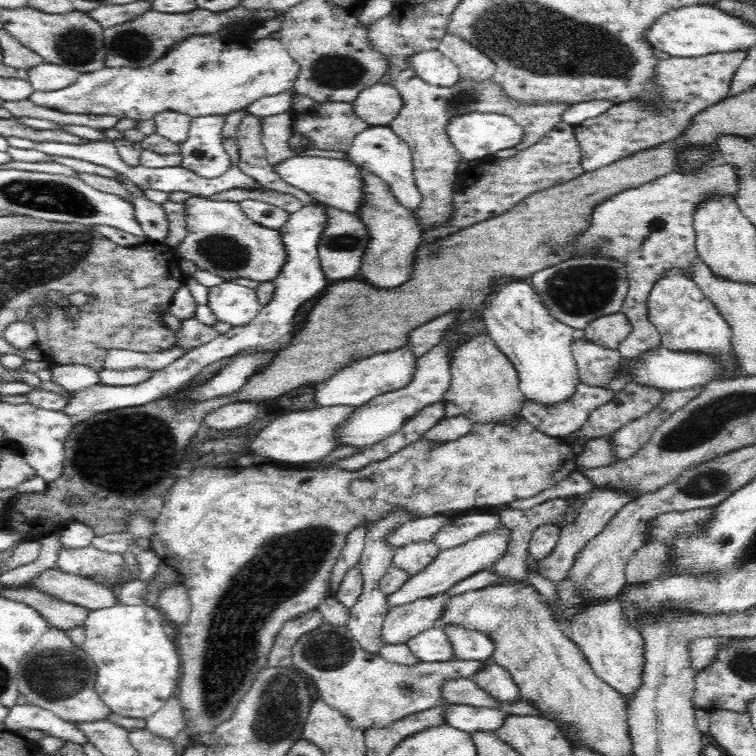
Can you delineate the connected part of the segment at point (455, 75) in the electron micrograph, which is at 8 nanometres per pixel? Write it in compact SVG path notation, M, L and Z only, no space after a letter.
M437 48L434 50L422 50L410 58L410 63L420 79L431 85L454 86L459 77L458 65L445 54L442 54Z

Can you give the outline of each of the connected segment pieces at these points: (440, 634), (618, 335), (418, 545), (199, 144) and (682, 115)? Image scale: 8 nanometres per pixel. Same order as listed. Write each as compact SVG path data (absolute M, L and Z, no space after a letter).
M439 625L408 639L406 645L419 661L448 662L448 660L458 660L454 655L454 647L450 645L448 637Z
M618 312L592 320L583 329L588 341L604 345L606 348L617 349L618 343L632 332L633 326L622 312Z
M431 541L413 542L395 549L393 564L413 575L426 568L439 552L437 544Z
M225 115L193 117L188 138L180 143L180 167L203 178L213 178L231 166L230 155L222 144Z
M738 50L694 58L671 56L660 60L654 72L654 81L662 87L662 92L656 100L620 102L612 105L604 114L575 125L581 166L586 172L593 172L682 136L696 114L727 98L732 77L746 56L748 52Z

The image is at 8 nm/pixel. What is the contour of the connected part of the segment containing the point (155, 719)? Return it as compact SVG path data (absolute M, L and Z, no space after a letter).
M175 695L168 698L164 707L147 719L145 729L166 740L176 738L186 728L186 719L180 699Z

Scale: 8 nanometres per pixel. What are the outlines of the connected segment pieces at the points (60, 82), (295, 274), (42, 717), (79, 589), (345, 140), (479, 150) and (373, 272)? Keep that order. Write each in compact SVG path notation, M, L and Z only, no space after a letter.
M42 63L29 68L27 81L36 91L53 91L71 85L79 75L76 69L54 63Z
M320 205L303 206L301 210L289 216L287 224L279 231L282 236L282 243L286 247L287 259L278 276L273 280L275 284L274 298L262 307L259 314L246 325L232 327L225 333L218 335L214 340L186 351L180 358L172 361L168 366L153 371L152 376L132 386L108 386L98 383L88 388L73 392L67 399L66 406L62 408L62 414L76 416L82 412L108 412L115 408L126 408L142 406L149 402L158 400L175 390L182 389L186 384L198 377L206 369L216 367L224 360L235 356L238 352L254 350L274 344L282 336L290 334L294 330L294 318L300 306L311 298L318 297L318 294L329 285L326 278L318 252L320 236L326 228L326 209Z
M27 702L22 705L15 704L4 720L4 727L6 727L6 731L9 731L10 728L12 732L26 728L42 730L66 742L82 746L88 742L86 735L76 727L76 724L62 720L50 710L32 706Z
M57 568L43 570L26 587L34 587L69 603L78 604L90 612L118 605L116 590L112 591L110 585Z
M293 93L293 101L287 113L292 119L293 132L301 134L314 148L320 150L349 152L354 137L370 126L353 111L353 103L334 101L320 103L314 101L312 97L298 93Z
M469 112L460 113L448 120L445 131L449 139L462 155L464 160L485 160L495 152L512 147L524 147L526 134L524 129L510 116L498 112Z
M360 168L360 175L364 177L362 178L364 181L364 187L362 187L364 198L362 198L360 212L357 215L366 225L370 240L364 249L358 277L380 288L399 287L410 278L416 249L424 243L423 234L414 220L415 214L400 204L392 192L389 192L390 187L385 184L382 178L369 172L366 168Z

